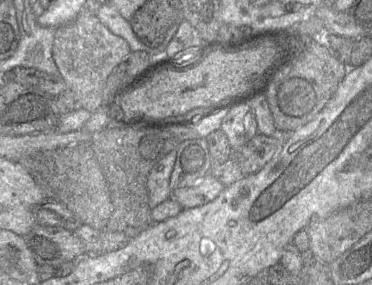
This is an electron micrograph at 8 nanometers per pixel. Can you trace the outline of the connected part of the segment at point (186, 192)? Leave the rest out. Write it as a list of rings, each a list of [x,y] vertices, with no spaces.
[[[209,173],[193,186],[174,190],[171,197],[174,198],[183,209],[194,208],[213,201],[225,187],[226,186]]]

